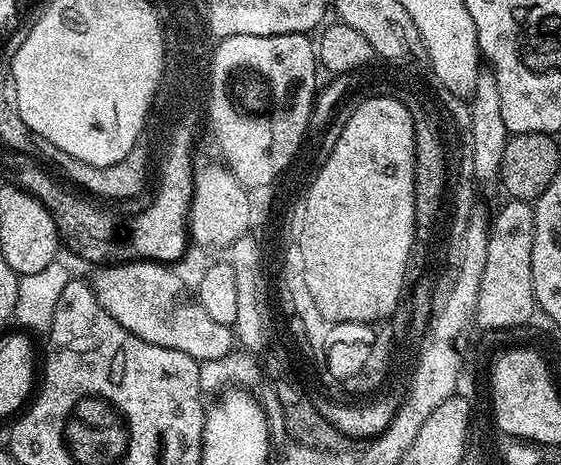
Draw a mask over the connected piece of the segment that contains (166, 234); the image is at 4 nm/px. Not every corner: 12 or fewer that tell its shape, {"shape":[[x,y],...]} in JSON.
{"shape":[[192,122],[172,130],[153,203],[133,221],[137,258],[190,245]]}

